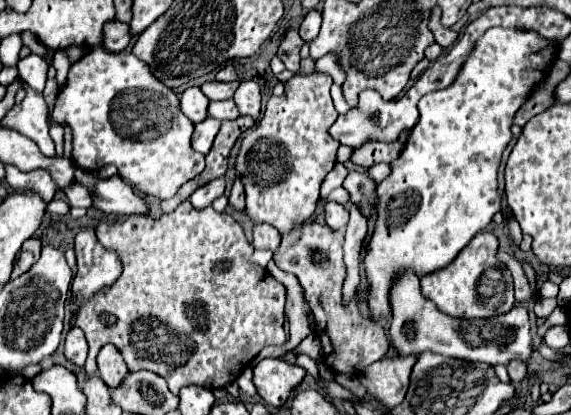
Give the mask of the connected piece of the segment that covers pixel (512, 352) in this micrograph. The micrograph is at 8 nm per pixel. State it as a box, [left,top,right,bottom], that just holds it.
[389,271,533,365]

